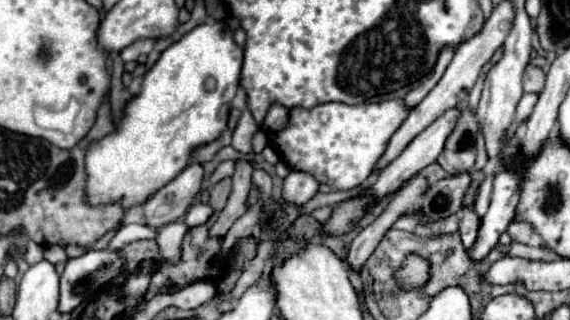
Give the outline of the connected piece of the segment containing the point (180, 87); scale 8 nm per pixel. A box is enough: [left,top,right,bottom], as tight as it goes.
[86,21,244,209]

